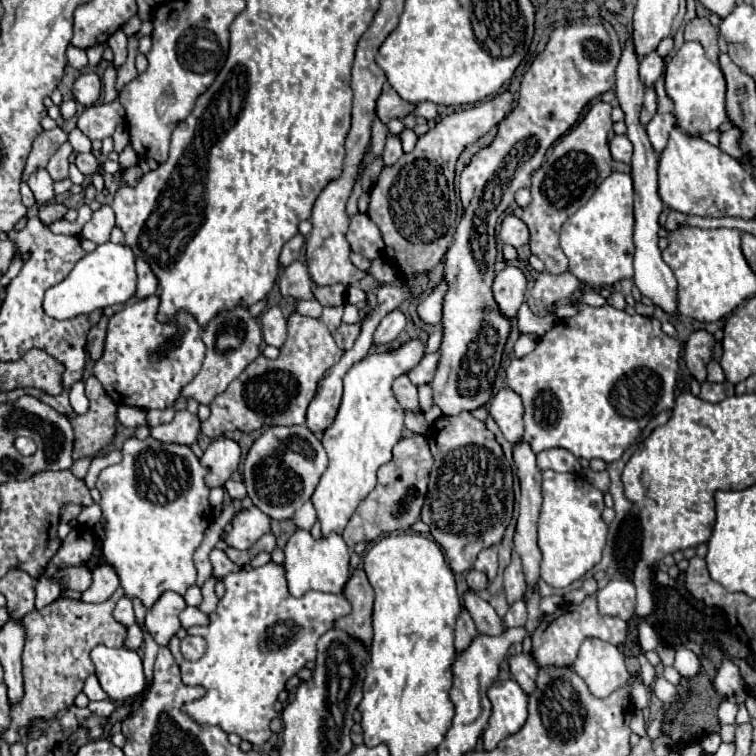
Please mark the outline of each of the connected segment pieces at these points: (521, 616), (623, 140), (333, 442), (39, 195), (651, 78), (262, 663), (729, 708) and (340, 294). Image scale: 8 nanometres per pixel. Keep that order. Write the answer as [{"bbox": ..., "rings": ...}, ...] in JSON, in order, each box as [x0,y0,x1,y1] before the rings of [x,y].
[{"bbox":[503,600,527,628],"rings":[[[523,600],[515,602],[515,604],[509,608],[507,616],[503,618],[503,622],[505,622],[505,626],[507,626],[507,628],[525,626],[525,620],[527,620],[527,608],[525,608],[525,602],[523,602]]]},{"bbox":[611,136,633,164],"rings":[[[615,136],[611,140],[611,156],[613,156],[613,160],[629,164],[631,162],[631,154],[633,154],[633,146],[631,146],[627,136]]]},{"bbox":[311,340,425,536],"rings":[[[409,340],[397,350],[383,354],[369,354],[355,362],[345,376],[345,392],[341,408],[331,428],[323,434],[323,448],[329,456],[329,466],[323,472],[319,486],[311,498],[323,536],[331,532],[343,534],[349,518],[353,516],[359,502],[375,488],[379,466],[391,460],[391,448],[401,440],[403,432],[403,408],[395,400],[393,382],[395,378],[409,374],[425,356],[425,342]]]},{"bbox":[27,168,53,204],"rings":[[[43,168],[43,170],[35,170],[35,174],[31,174],[31,178],[27,180],[31,192],[35,194],[35,200],[37,204],[47,204],[53,200],[53,180],[49,176],[49,172]]]},{"bbox":[639,52,665,88],"rings":[[[653,52],[653,54],[649,54],[649,56],[645,56],[641,60],[641,64],[639,64],[639,76],[641,76],[641,82],[645,84],[645,88],[653,86],[661,78],[663,68],[665,68],[665,64],[657,56],[657,52]]]},{"bbox":[169,562,351,746],"rings":[[[267,562],[251,570],[231,572],[223,578],[223,584],[225,584],[225,596],[219,600],[217,610],[211,614],[211,624],[191,626],[187,630],[189,634],[199,634],[207,640],[205,656],[197,662],[189,662],[179,652],[179,638],[173,636],[169,642],[169,650],[173,652],[181,668],[183,682],[189,686],[201,684],[207,690],[207,694],[201,700],[183,706],[183,712],[187,712],[199,724],[219,726],[227,734],[237,734],[241,736],[241,740],[249,740],[253,746],[261,746],[271,736],[269,722],[277,716],[273,704],[277,702],[279,692],[285,688],[285,682],[293,674],[297,674],[307,662],[315,660],[317,640],[327,630],[333,628],[337,618],[347,616],[351,612],[351,604],[343,594],[323,594],[317,590],[309,590],[301,598],[291,596],[287,590],[285,570],[281,564],[275,562]]]},{"bbox":[717,702,737,724],"rings":[[[721,702],[717,710],[717,718],[721,724],[735,724],[735,714],[737,714],[737,704],[733,702]]]},{"bbox":[313,284,345,306],"rings":[[[343,284],[315,286],[313,294],[321,302],[321,306],[341,306],[345,302],[345,286]]]}]

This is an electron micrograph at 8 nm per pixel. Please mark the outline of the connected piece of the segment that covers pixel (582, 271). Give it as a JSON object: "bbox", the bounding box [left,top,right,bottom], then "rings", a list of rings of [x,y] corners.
{"bbox":[561,172,633,286],"rings":[[[613,172],[601,182],[591,200],[567,218],[561,230],[561,248],[569,258],[569,270],[585,284],[611,286],[623,278],[633,278],[633,180],[629,174]]]}

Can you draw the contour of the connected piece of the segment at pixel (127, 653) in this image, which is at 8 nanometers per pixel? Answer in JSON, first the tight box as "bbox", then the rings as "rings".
{"bbox":[91,646,145,702],"rings":[[[95,646],[91,650],[91,660],[101,688],[115,702],[131,700],[145,690],[141,656],[135,650]]]}

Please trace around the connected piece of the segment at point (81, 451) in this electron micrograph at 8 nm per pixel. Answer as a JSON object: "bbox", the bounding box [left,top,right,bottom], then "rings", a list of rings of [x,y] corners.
{"bbox":[69,376,117,460],"rings":[[[95,376],[85,382],[85,394],[89,398],[89,410],[69,420],[75,430],[75,460],[83,456],[97,456],[111,444],[115,436],[117,406],[105,394],[103,386]]]}

